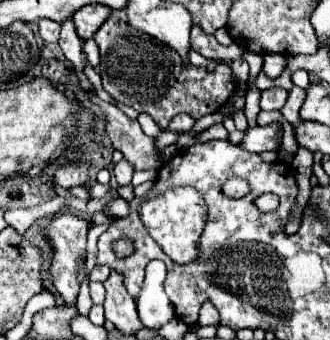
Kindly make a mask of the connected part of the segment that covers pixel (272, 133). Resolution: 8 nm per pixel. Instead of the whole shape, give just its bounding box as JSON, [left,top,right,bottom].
[242,123,282,153]

